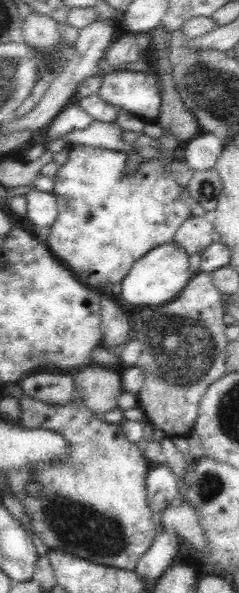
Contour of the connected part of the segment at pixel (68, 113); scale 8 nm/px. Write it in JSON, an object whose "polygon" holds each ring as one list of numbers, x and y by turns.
{"polygon":[[76,103,63,108,49,123,45,135,42,136,39,143,43,153,50,152,51,142,61,139,61,136,89,126,92,118]]}

